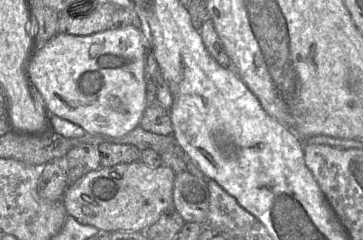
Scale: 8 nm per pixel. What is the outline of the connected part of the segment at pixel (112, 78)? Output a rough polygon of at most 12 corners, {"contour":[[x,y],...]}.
{"contour":[[141,30],[57,33],[30,74],[50,113],[120,138],[148,105]]}

